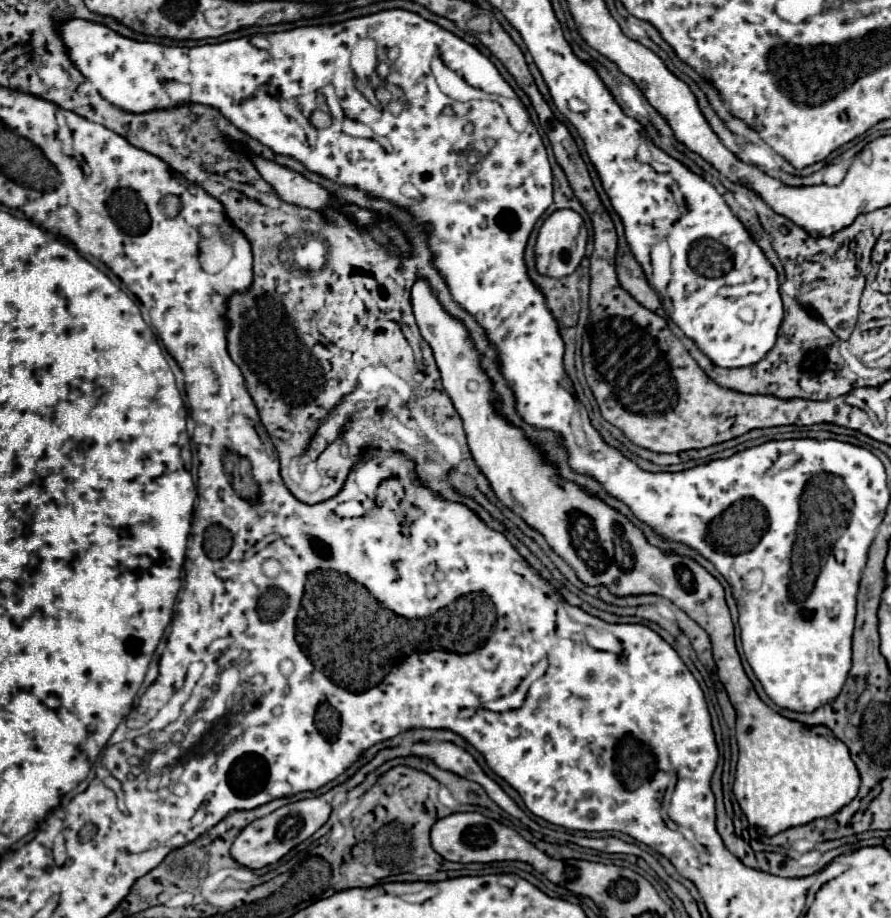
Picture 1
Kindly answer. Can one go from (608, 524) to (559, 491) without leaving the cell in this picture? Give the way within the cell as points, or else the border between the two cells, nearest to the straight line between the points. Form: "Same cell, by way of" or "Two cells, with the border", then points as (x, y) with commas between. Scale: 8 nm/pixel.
Same cell, by way of (604, 520), (567, 498)

